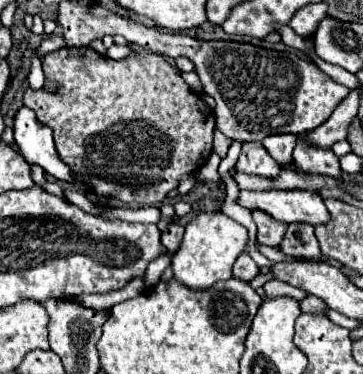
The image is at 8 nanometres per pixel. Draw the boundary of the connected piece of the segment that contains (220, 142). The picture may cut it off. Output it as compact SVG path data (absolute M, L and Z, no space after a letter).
M218 130L214 131L213 136L213 152L215 152L221 159L225 157L227 151L232 143L232 140L227 138L223 133Z

